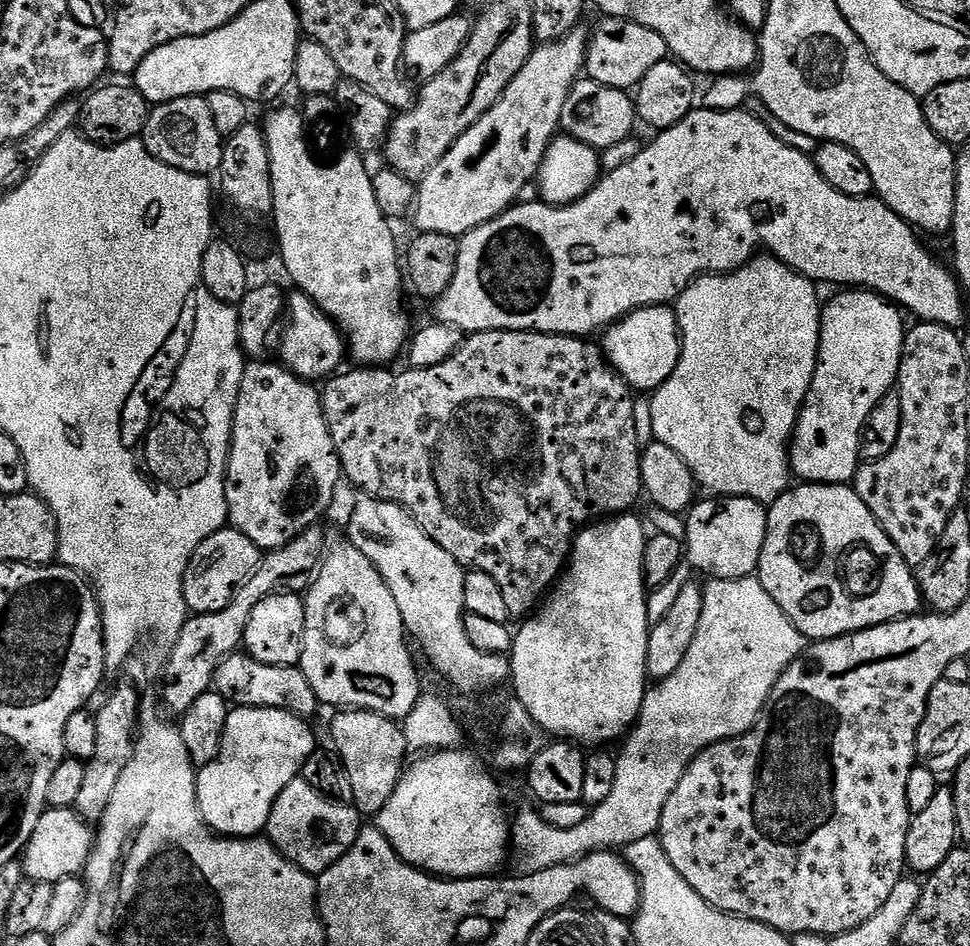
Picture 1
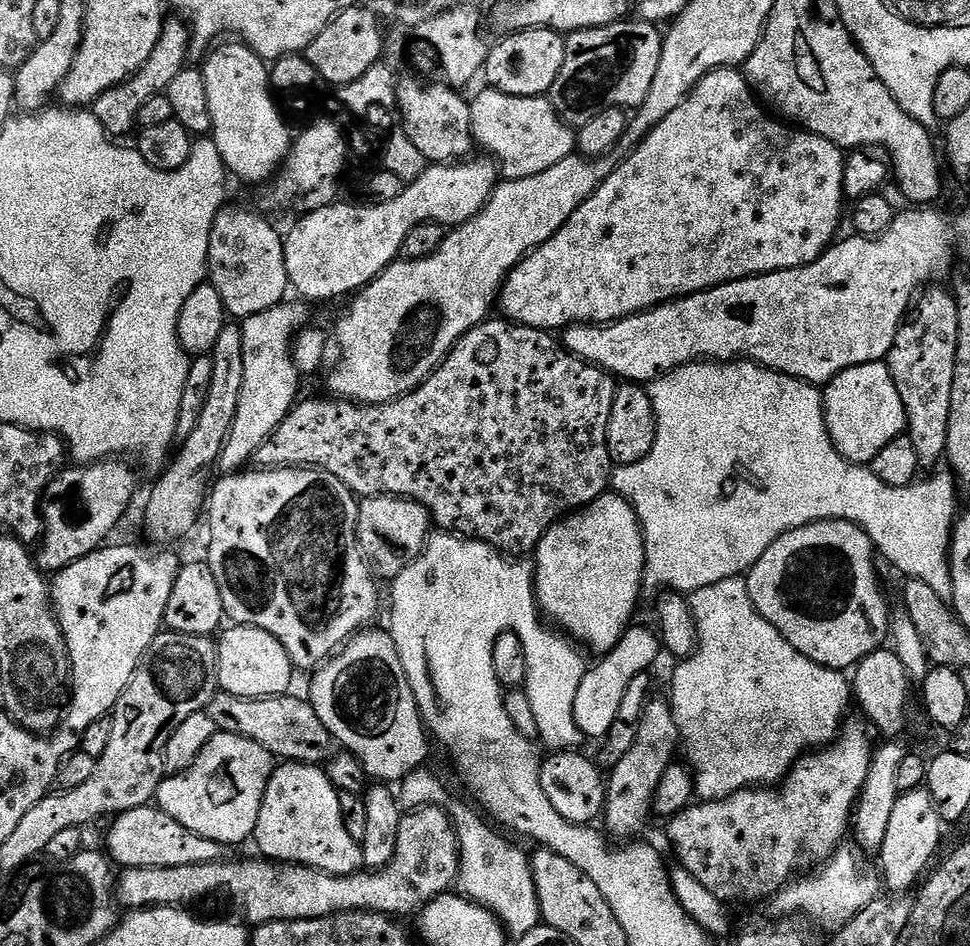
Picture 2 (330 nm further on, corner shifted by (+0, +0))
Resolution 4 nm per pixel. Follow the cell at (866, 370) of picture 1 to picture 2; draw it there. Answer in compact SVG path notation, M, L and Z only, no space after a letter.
M887 363L863 364L842 370L823 389L826 430L837 452L850 464L871 465L872 459L894 438L905 435L908 419L898 398Z

